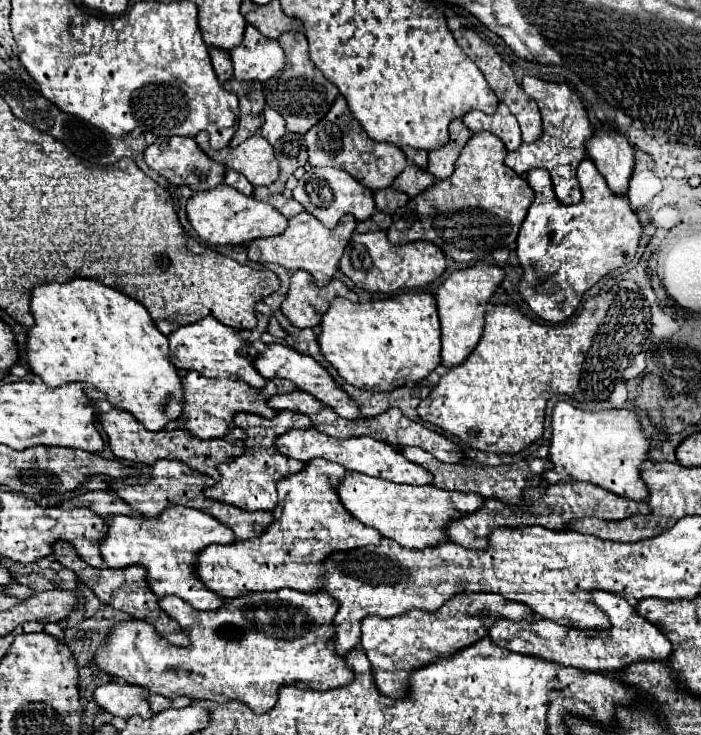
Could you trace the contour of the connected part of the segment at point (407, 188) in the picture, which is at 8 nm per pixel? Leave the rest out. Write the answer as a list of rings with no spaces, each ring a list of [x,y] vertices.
[[[409,165],[397,179],[395,179],[395,187],[403,193],[407,193],[409,197],[419,195],[421,191],[425,191],[427,187],[431,187],[435,183],[435,177],[431,173],[427,173],[425,169],[417,167],[417,165]]]

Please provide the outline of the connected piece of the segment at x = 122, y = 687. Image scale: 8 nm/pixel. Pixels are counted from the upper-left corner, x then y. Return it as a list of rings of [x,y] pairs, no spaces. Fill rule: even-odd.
[[[113,681],[113,683],[97,687],[95,701],[101,709],[109,711],[115,717],[123,717],[123,719],[129,719],[131,715],[149,719],[151,715],[155,715],[149,707],[147,689],[135,687],[129,683],[121,683],[121,681]],[[143,691],[145,691],[145,695],[143,695]]]

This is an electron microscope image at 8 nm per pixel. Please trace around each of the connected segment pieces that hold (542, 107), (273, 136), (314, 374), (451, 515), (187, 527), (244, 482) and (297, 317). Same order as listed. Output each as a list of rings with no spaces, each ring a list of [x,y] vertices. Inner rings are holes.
[[[523,77],[523,89],[529,93],[535,103],[539,105],[539,111],[543,115],[543,133],[535,143],[521,143],[519,149],[509,151],[505,157],[505,165],[511,167],[515,173],[523,175],[529,169],[543,167],[551,173],[555,195],[561,203],[573,205],[581,201],[581,187],[577,181],[577,165],[585,157],[585,141],[591,137],[591,123],[587,117],[587,111],[579,99],[579,95],[567,85],[567,83],[553,83],[543,81],[537,77]]]
[[[271,107],[265,109],[265,123],[261,127],[261,135],[273,145],[281,135],[285,133],[285,121],[279,113],[275,113]]]
[[[267,345],[267,351],[263,351],[257,359],[255,359],[255,367],[257,371],[265,377],[265,379],[289,379],[293,381],[299,389],[303,389],[305,393],[311,393],[315,395],[319,401],[327,403],[329,407],[333,407],[339,415],[347,417],[347,419],[359,419],[361,417],[361,411],[357,407],[357,403],[335,383],[335,379],[327,373],[327,369],[323,365],[319,365],[313,357],[307,357],[307,355],[301,355],[299,351],[295,349],[289,349],[289,347],[283,347],[283,345]]]
[[[349,473],[337,487],[341,503],[345,509],[365,523],[367,527],[377,529],[383,537],[395,539],[407,549],[423,549],[423,547],[437,547],[439,543],[449,541],[445,535],[447,523],[451,519],[459,519],[463,515],[471,515],[483,507],[485,499],[475,493],[459,493],[459,491],[445,491],[433,485],[411,487],[411,485],[397,485],[393,481],[383,481],[377,477]]]
[[[175,505],[157,519],[127,517],[127,515],[111,517],[109,535],[101,543],[101,555],[105,565],[111,569],[143,565],[147,569],[149,587],[159,599],[175,595],[185,599],[191,607],[199,611],[217,611],[225,599],[207,589],[195,573],[195,561],[199,551],[203,551],[207,545],[213,543],[217,545],[235,543],[235,535],[227,525],[219,523],[215,517],[197,509]]]
[[[279,411],[273,419],[265,419],[265,417],[251,415],[251,413],[239,413],[239,415],[235,415],[235,425],[241,427],[249,435],[245,439],[245,455],[219,465],[221,481],[217,481],[215,487],[207,487],[205,497],[235,505],[245,511],[261,511],[261,509],[273,511],[275,503],[277,503],[275,483],[279,483],[279,479],[283,479],[287,475],[293,475],[295,471],[303,471],[303,461],[295,461],[295,459],[281,455],[275,447],[275,439],[277,439],[277,435],[283,435],[291,429],[313,427],[311,419],[307,415],[293,413],[293,411]]]
[[[295,271],[291,275],[291,287],[283,301],[283,315],[299,329],[317,327],[323,313],[329,309],[335,297],[347,297],[349,301],[359,301],[357,295],[339,279],[331,279],[329,285],[317,287],[307,271]]]

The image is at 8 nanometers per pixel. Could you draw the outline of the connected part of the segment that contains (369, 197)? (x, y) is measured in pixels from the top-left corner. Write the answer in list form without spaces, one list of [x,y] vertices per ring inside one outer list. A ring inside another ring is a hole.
[[[313,167],[305,171],[305,175],[299,179],[299,185],[293,189],[293,199],[299,201],[307,213],[315,215],[329,229],[333,229],[337,221],[347,213],[355,215],[357,221],[365,221],[375,213],[373,191],[361,185],[357,179],[353,179],[347,171],[333,167],[321,167],[321,169]]]

